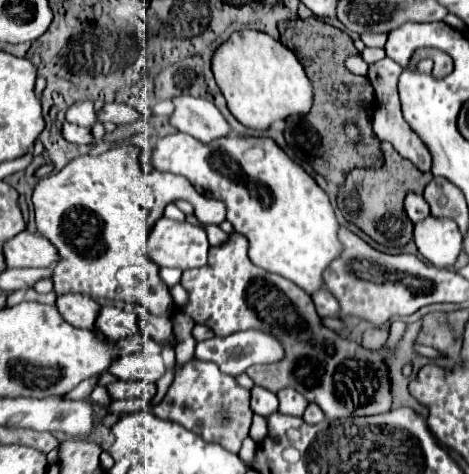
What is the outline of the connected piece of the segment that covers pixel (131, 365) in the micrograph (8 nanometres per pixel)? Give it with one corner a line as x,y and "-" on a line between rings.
141,335
132,338
141,338
142,348
144,350
132,355
118,357
110,365
110,373
116,379
122,381
146,381
146,383
156,383
160,377
164,377
166,367
164,361
160,359
160,347
156,345
153,339
143,339

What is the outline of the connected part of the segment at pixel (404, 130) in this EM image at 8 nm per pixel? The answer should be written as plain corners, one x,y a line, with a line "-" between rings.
364,49
362,53
362,59
366,63
372,63
370,65
370,71
368,71
368,79
374,87
374,97
376,97
376,107
374,110
374,117
372,117
372,127
374,127
374,133
382,139
382,141
388,141
394,145
394,149
408,161
412,161
420,171
430,171
432,169
432,155
428,151
428,147
424,145
424,141
412,131
412,127
406,123
402,114
400,105
396,105
396,95
398,95
398,77
402,73
402,67
392,61
390,57
384,57
384,49

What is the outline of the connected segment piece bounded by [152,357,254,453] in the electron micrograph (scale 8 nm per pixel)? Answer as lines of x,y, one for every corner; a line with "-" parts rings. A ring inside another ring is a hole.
196,357
184,365
174,365
174,381
162,403
152,407
152,413
160,419
184,425
204,441
218,443
232,453
240,451
254,417
250,409
250,391
240,387
234,375
222,373
216,363
200,361

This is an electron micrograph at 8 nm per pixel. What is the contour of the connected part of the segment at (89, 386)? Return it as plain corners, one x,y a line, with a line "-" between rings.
93,377
82,381
78,386
76,386
72,391
67,394
69,399
83,399
89,397
94,386
98,383
98,378

